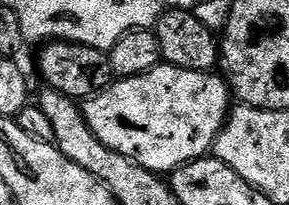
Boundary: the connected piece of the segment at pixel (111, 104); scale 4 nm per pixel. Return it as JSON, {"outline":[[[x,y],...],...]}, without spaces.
{"outline":[[[161,63],[155,65],[149,73],[137,77],[113,80],[108,88],[87,98],[82,108],[89,127],[118,155],[126,155],[134,163],[157,175],[170,175],[178,167],[200,157],[209,156],[216,144],[220,128],[224,126],[230,112],[230,90],[223,76],[209,71],[199,73],[193,69],[179,69],[177,65]]]}

